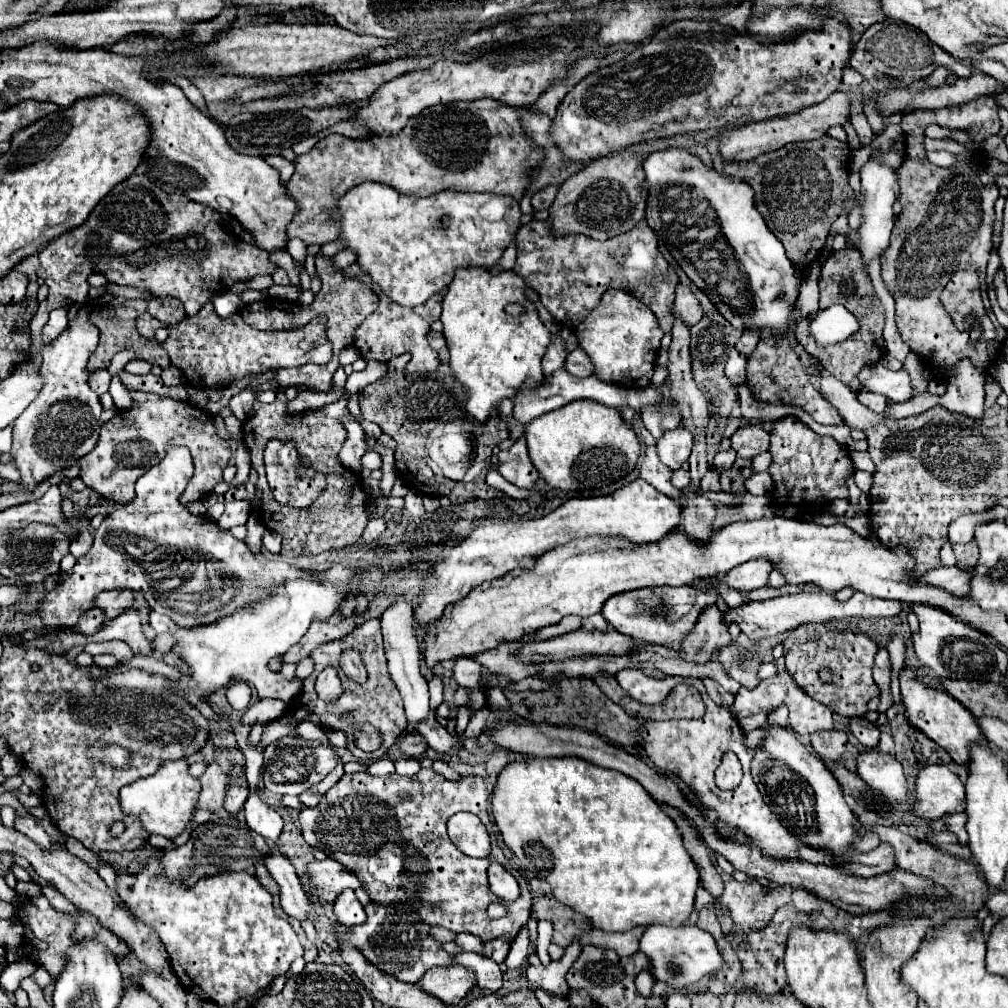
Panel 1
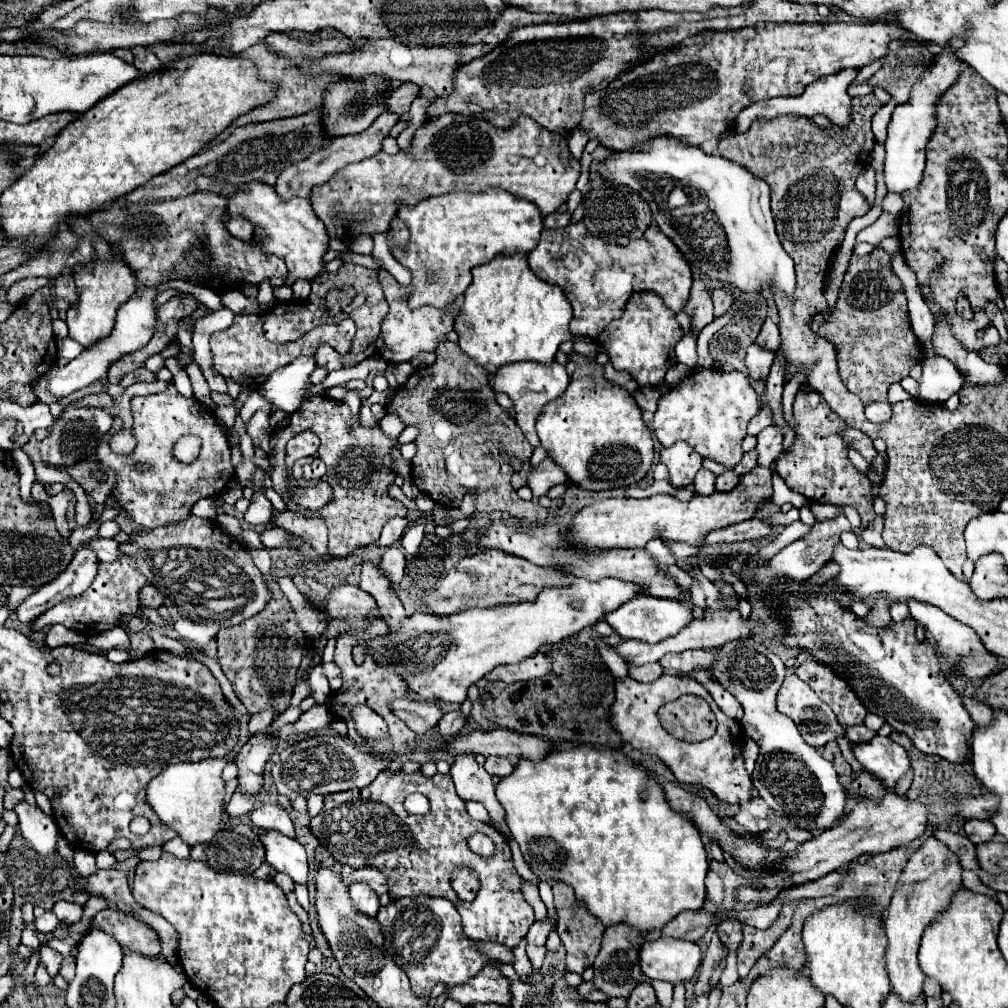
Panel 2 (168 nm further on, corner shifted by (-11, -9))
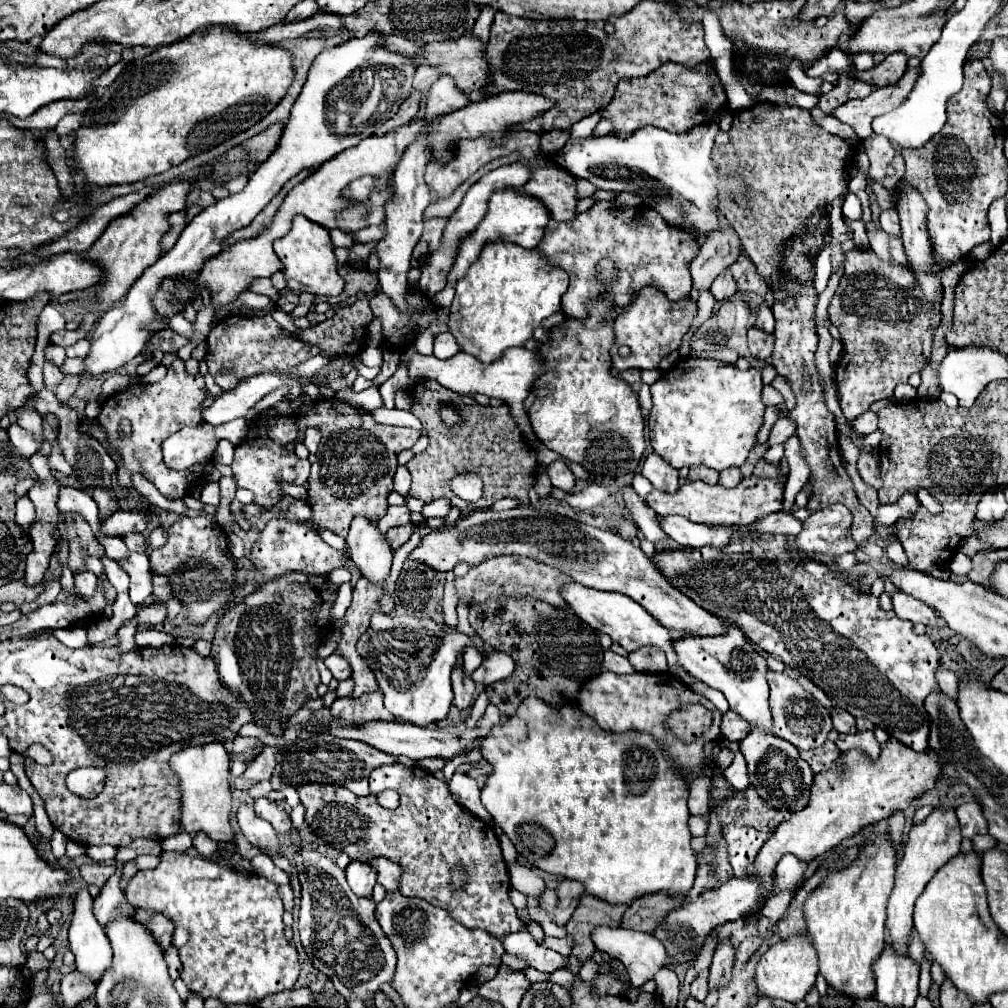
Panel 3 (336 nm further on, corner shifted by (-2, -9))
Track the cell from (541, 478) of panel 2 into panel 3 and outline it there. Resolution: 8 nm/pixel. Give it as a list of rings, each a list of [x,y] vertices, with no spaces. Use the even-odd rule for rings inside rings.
[[[555,460],[549,468],[547,468],[547,472],[549,472],[549,478],[551,478],[551,482],[553,482],[553,486],[555,488],[559,488],[559,490],[563,490],[563,492],[571,492],[571,488],[575,486],[575,476],[573,476],[573,472],[569,470],[569,466],[563,462],[563,460]]]

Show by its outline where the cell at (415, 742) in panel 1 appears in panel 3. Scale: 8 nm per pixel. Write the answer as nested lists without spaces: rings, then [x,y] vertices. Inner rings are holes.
[[[457,664],[457,666],[453,668],[453,694],[455,694],[453,704],[455,704],[457,708],[467,708],[467,706],[471,706],[471,702],[473,702],[473,692],[475,692],[475,682],[473,682],[469,676],[465,676],[461,664]]]

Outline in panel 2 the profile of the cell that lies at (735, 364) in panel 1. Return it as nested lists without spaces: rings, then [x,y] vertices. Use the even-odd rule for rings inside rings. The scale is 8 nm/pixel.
[[[752,344],[746,352],[746,368],[750,372],[752,380],[764,380],[770,372],[770,366],[774,362],[774,352],[760,348],[758,344]]]

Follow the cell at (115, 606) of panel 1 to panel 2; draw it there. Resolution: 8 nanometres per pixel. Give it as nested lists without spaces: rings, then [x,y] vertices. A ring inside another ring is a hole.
[[[144,586],[140,590],[140,608],[158,608],[162,606],[162,594],[154,586]]]

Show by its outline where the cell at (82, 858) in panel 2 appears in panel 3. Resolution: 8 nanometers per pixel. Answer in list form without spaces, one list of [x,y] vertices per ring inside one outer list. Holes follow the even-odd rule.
[[[87,890],[75,898],[75,912],[69,926],[69,944],[75,954],[77,970],[91,976],[95,982],[111,966],[111,944],[105,930],[99,926],[91,912],[93,898]]]

